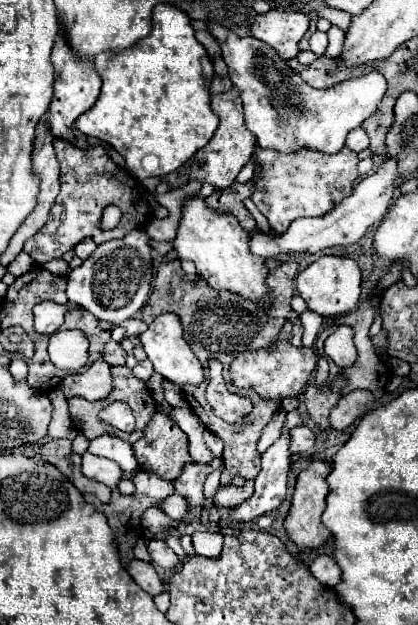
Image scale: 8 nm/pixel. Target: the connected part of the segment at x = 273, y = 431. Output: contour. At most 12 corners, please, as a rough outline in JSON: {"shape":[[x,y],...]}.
{"shape":[[283,408],[273,414],[257,444],[259,452],[265,450],[281,436],[285,422]]}

